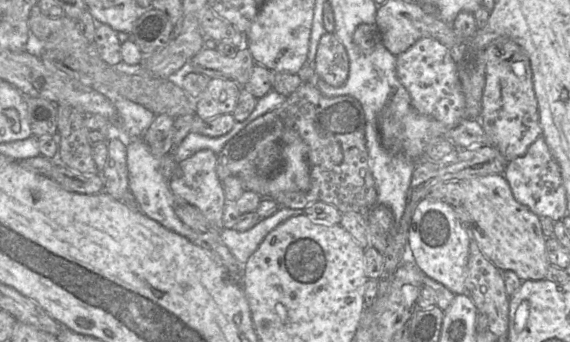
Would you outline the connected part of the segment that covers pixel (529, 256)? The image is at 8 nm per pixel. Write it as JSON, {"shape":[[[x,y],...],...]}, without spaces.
{"shape":[[[504,175],[475,176],[456,182],[459,182],[464,190],[463,207],[471,219],[471,240],[476,241],[482,254],[500,270],[514,271],[522,281],[545,279],[551,264],[546,254],[546,237],[540,219],[526,206],[516,201]]]}

